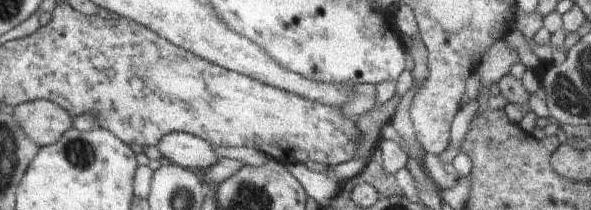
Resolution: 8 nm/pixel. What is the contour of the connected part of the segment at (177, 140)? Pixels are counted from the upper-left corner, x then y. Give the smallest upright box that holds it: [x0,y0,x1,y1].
[157,133,219,171]

